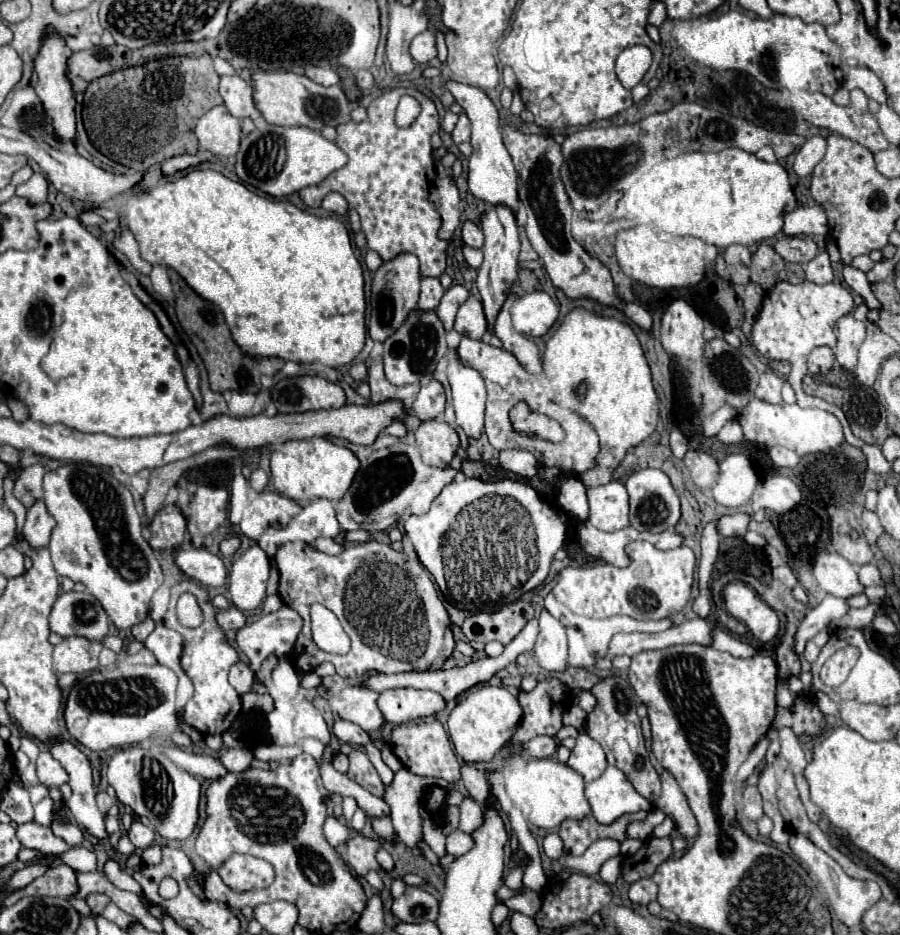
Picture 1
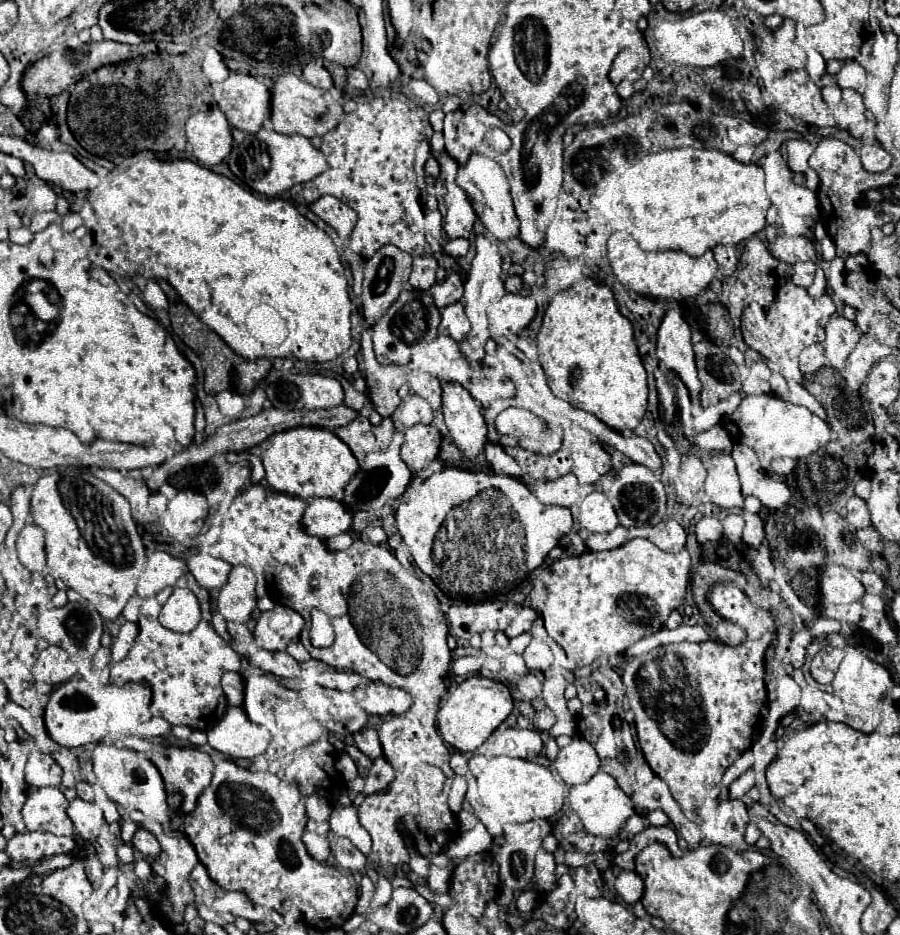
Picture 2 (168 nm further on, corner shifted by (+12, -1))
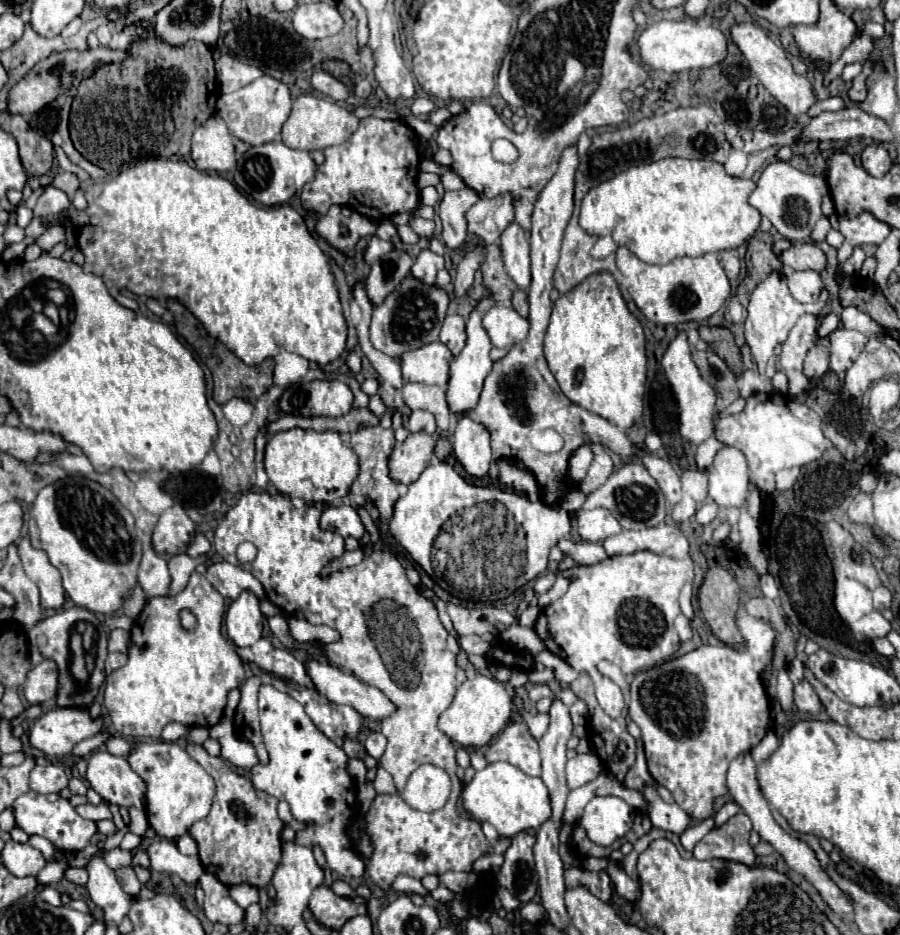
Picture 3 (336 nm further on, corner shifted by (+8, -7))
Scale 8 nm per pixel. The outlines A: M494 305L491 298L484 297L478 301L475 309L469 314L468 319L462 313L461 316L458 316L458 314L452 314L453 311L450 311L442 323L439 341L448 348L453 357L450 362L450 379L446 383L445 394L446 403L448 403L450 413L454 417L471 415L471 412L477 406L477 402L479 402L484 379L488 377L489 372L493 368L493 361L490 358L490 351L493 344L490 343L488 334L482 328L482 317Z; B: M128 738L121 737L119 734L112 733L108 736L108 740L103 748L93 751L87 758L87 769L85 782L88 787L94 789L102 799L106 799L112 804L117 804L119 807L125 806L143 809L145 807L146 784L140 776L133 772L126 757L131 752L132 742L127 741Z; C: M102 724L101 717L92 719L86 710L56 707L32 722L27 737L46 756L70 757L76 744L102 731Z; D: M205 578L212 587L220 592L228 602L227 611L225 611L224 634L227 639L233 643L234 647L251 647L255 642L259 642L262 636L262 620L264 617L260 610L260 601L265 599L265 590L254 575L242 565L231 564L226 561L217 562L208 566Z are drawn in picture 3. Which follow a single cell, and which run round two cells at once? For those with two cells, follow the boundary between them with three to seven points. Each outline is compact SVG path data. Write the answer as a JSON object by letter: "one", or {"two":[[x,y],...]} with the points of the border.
{"A":{"two":[[466,319],[464,321],[465,344],[453,357]]},"B":{"two":[[103,747],[111,753],[125,757]]},"C":"one","D":{"two":[[230,601],[235,599],[244,590],[249,591],[259,601]]}}

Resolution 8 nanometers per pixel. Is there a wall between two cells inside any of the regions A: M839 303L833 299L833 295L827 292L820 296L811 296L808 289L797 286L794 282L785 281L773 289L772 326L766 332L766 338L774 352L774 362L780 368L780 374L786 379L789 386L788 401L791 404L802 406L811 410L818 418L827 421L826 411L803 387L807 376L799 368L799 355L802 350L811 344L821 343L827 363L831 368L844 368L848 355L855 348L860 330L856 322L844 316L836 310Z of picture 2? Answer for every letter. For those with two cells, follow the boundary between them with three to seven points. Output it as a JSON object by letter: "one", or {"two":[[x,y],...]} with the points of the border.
{"A":{"two":[[838,313],[835,313],[825,324],[824,337],[821,343]]}}

